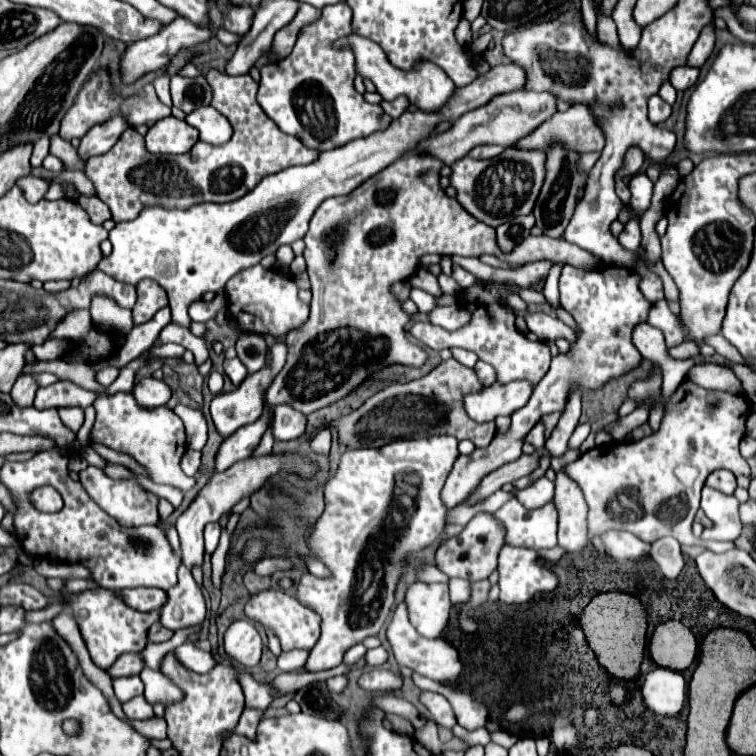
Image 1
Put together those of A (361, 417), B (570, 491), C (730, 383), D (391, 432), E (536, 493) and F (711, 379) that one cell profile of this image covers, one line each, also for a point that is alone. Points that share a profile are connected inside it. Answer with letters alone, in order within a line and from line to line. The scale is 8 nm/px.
A D
B
C F
E

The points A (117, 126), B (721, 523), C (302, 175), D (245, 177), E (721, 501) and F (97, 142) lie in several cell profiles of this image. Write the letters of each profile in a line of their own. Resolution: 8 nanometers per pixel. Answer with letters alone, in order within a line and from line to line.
A F
B E
C
D

